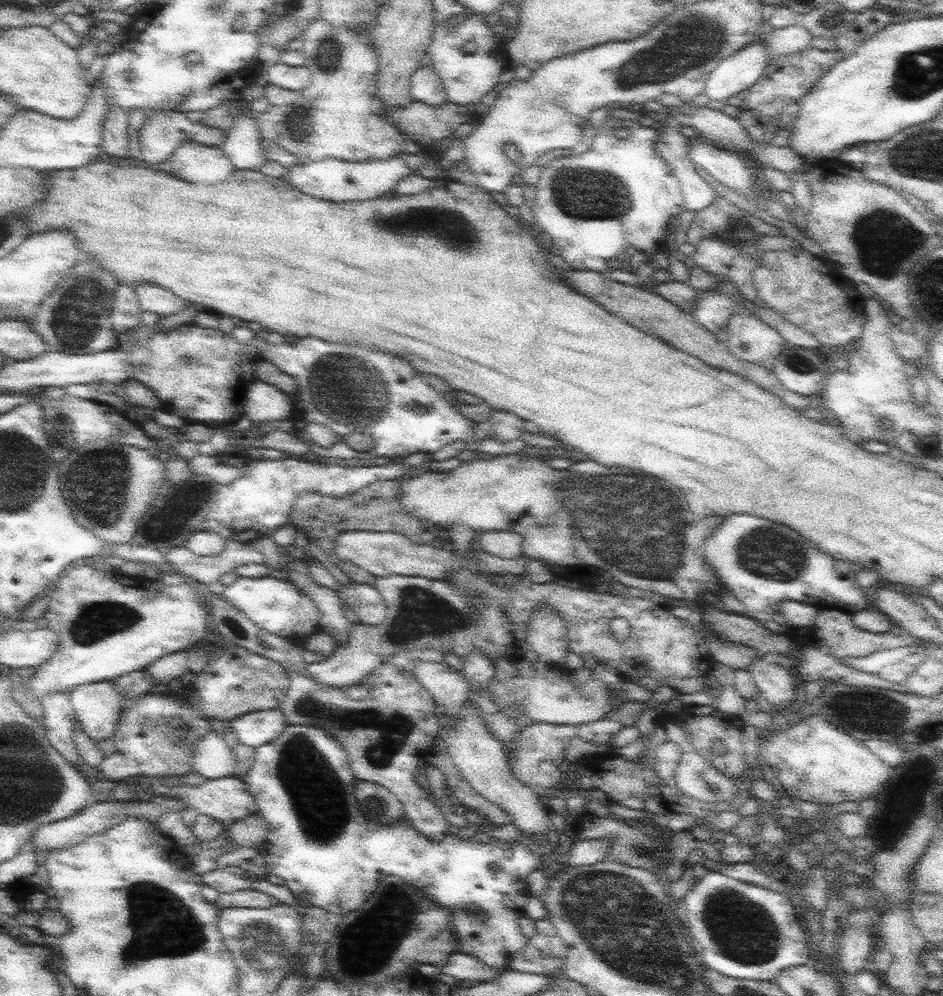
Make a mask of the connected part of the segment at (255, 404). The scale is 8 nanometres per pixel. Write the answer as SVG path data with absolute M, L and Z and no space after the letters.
M255 377L243 406L245 422L272 422L286 420L292 414L290 395L273 384Z

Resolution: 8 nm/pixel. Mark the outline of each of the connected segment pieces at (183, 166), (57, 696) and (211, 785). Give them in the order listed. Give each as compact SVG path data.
M187 140L176 149L167 167L174 176L190 183L224 182L234 174L235 166L221 147Z
M70 691L51 692L41 698L45 712L44 728L48 740L56 750L69 760L77 770L78 750L74 743L75 710L71 703Z
M234 775L224 777L223 779L205 778L204 783L200 785L186 785L182 783L170 788L167 792L173 797L178 798L180 802L184 802L187 807L223 822L227 830L237 820L248 818L253 814L259 814L256 800L254 795L248 790L245 779L235 777Z

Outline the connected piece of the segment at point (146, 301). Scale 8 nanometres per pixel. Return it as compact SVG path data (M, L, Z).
M152 282L138 284L136 292L143 312L152 311L166 317L186 308L186 300L182 300L174 292L162 288L158 284L152 284Z

